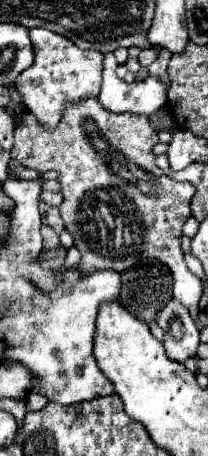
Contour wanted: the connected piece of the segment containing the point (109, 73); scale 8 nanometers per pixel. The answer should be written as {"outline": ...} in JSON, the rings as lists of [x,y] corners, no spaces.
{"outline":[[[107,54],[99,104],[115,114],[127,112],[135,116],[151,116],[153,112],[157,112],[167,104],[167,92],[165,86],[153,76],[133,84],[127,84],[125,80],[117,78],[115,56]]]}

